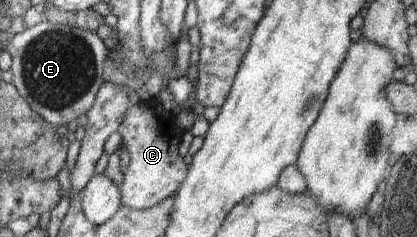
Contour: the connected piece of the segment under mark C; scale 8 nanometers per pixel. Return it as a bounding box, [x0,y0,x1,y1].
[118,99,189,210]

